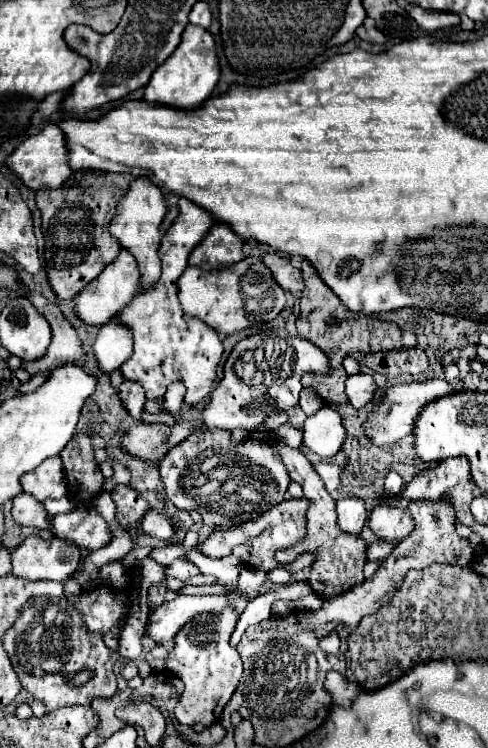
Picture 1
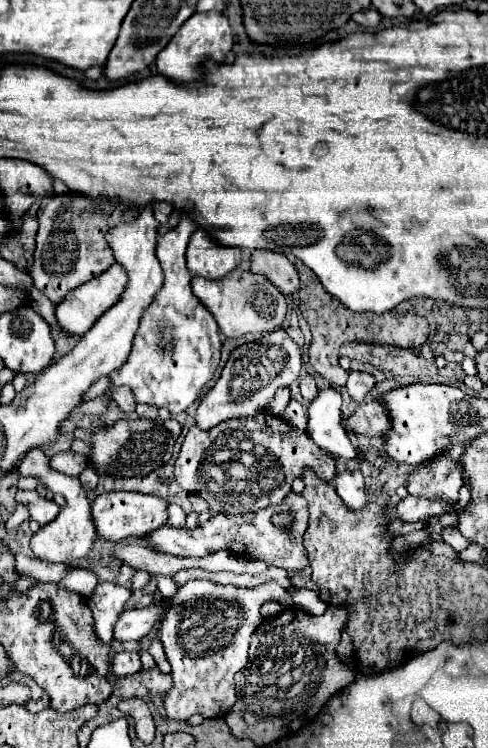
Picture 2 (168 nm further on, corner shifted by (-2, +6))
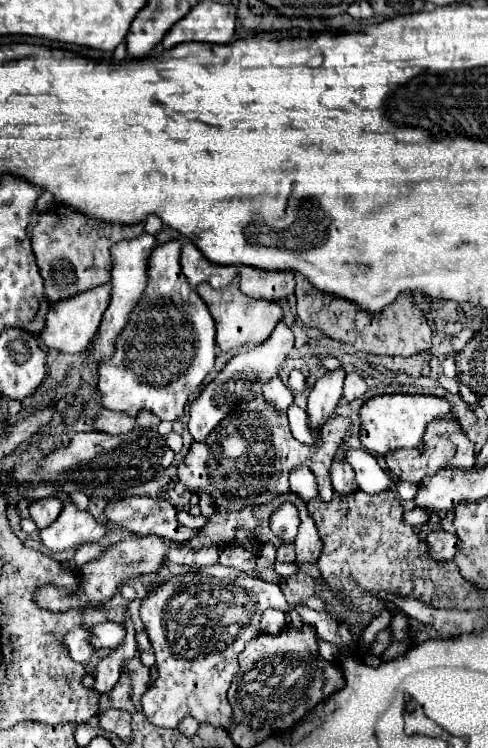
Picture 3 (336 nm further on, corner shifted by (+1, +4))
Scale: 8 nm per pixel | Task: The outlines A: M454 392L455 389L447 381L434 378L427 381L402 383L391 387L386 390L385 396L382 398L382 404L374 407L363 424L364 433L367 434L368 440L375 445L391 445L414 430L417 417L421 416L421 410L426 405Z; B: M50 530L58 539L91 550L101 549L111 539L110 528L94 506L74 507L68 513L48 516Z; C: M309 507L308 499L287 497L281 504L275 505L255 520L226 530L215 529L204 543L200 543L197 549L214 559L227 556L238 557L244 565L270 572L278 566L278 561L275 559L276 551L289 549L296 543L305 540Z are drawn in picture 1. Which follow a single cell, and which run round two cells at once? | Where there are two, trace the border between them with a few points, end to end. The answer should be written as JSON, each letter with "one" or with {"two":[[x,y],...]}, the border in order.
{"A":"one","B":"one","C":"one"}

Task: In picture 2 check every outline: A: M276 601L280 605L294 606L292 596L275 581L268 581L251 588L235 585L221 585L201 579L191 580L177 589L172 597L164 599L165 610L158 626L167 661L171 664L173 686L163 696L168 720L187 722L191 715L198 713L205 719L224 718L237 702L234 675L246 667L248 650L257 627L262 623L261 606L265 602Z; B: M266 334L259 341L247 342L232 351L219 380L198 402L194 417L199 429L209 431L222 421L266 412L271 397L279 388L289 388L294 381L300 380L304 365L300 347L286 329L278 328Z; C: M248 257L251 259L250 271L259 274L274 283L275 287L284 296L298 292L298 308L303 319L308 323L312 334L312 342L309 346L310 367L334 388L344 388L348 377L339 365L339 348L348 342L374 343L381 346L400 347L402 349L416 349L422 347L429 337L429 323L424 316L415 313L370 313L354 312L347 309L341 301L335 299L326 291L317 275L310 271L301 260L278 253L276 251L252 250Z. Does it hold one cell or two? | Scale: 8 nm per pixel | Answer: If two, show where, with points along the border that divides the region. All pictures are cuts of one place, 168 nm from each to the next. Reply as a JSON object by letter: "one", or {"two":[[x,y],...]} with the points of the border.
{"A":"one","B":"one","C":{"two":[[293,259],[292,261],[299,279],[298,291]]}}

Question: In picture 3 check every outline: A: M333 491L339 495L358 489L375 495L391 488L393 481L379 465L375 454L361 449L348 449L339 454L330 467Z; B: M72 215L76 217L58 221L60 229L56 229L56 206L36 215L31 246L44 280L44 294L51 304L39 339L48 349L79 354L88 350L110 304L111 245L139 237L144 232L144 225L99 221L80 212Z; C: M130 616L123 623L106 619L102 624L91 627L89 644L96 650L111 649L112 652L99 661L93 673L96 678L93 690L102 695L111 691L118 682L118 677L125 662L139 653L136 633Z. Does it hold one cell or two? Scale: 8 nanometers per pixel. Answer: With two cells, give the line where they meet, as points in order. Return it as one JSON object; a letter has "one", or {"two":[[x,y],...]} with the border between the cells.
{"A":{"two":[[338,458],[345,460],[352,469],[358,488]]},"B":{"two":[[109,283],[99,284],[51,304]]},"C":{"two":[[123,621],[123,625],[126,628],[123,641],[111,649]]}}

